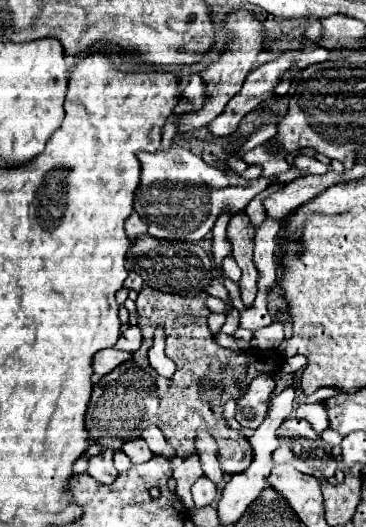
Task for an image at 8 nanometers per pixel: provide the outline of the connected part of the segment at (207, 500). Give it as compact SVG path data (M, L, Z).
M200 477L194 485L192 485L192 499L194 499L194 507L192 511L198 511L206 505L210 505L216 497L216 485L212 485L212 481L208 481L208 477Z

